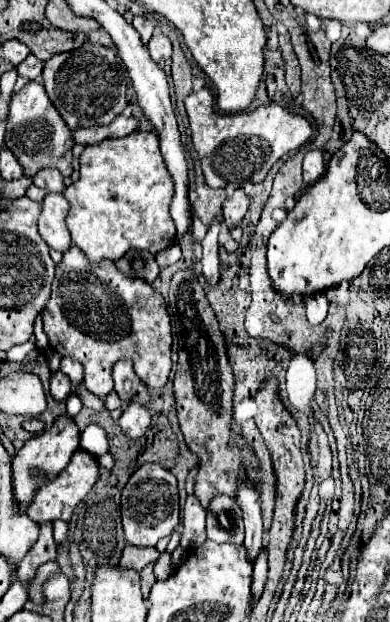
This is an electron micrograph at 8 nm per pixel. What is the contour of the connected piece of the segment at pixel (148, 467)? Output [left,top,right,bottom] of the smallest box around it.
[122,462,180,546]

